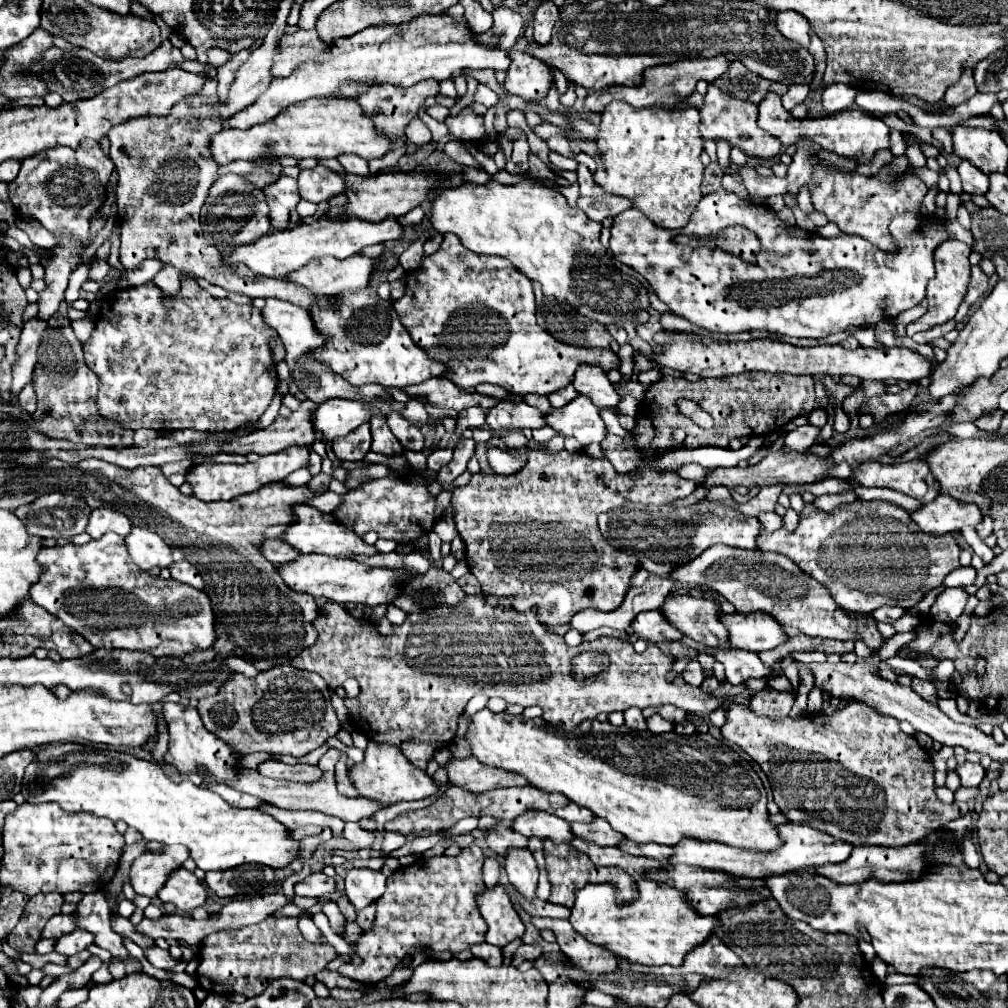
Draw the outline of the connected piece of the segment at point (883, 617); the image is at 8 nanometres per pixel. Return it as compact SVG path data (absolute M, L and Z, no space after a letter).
M882 606L875 611L875 619L877 621L883 621L883 623L893 623L897 621L905 611L899 609L897 606Z

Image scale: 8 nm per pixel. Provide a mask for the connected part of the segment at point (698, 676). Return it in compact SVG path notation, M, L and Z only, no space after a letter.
M697 664L696 669L690 669L689 674L686 670L682 673L683 679L690 685L699 687L701 683L704 681L705 677L702 672L701 665Z

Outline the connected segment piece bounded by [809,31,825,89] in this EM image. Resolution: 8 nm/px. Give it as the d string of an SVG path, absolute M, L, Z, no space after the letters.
M811 31L811 43L809 43L809 53L815 57L815 77L811 83L811 89L817 87L817 83L823 79L825 73L825 49L823 49L823 41Z

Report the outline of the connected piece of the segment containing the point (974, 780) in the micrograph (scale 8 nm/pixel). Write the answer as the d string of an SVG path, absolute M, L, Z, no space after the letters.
M969 761L957 765L957 773L961 777L961 787L979 787L985 777L985 769L979 763L969 763Z

